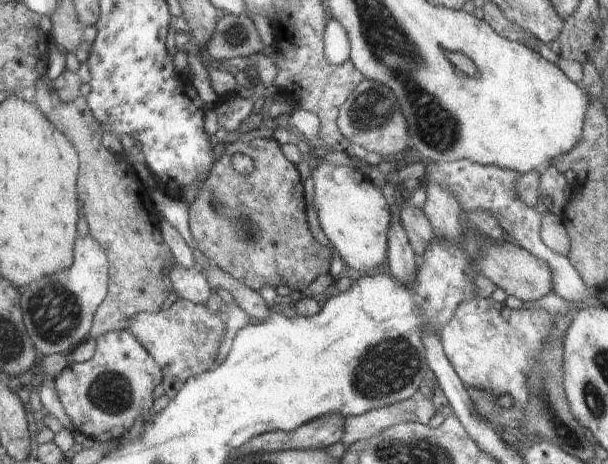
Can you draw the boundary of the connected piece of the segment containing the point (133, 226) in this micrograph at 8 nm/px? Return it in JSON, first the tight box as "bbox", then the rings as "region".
{"bbox":[33,78,175,340],"region":[[[45,78],[33,92],[33,103],[38,111],[42,111],[52,121],[56,129],[60,129],[66,135],[75,148],[79,156],[80,173],[77,178],[77,197],[80,197],[80,203],[82,203],[82,213],[84,213],[84,219],[88,221],[90,237],[96,239],[100,247],[104,245],[104,253],[108,253],[109,290],[106,301],[100,305],[100,309],[94,315],[94,325],[89,334],[89,338],[98,340],[110,331],[126,330],[137,314],[144,313],[151,316],[160,312],[161,306],[171,293],[167,274],[172,271],[175,259],[169,246],[162,239],[160,219],[151,201],[149,187],[139,179],[130,163],[122,161],[118,154],[111,153],[103,146],[102,132],[98,130],[100,124],[90,114],[84,97],[79,95],[75,101],[64,102],[55,89],[54,81]]]}

